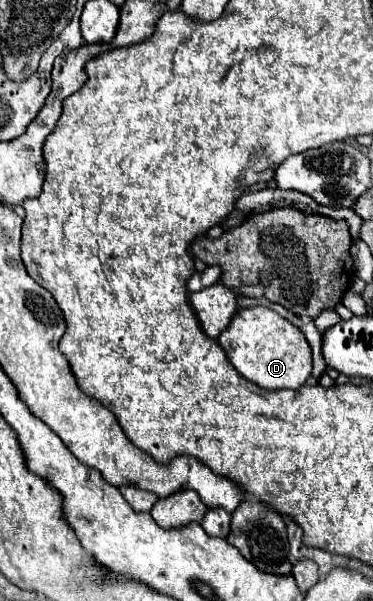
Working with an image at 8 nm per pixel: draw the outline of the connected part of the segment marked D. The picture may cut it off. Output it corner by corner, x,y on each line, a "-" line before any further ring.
268,307
238,309
236,317
230,319
228,329
222,333
222,337
218,337
218,343
242,377
268,391
298,389
310,377
312,371
310,345
290,321
286,321

